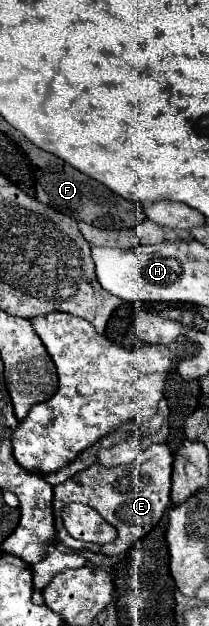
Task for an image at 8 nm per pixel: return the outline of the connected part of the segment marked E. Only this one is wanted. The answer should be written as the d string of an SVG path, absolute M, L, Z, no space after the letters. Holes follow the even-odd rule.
M150 445L148 449L144 449L140 453L138 461L132 463L130 467L106 469L100 465L92 465L80 473L76 473L68 481L54 487L52 511L54 511L56 541L74 551L94 551L94 553L102 553L102 555L122 555L122 553L130 551L138 543L138 539L148 535L160 523L162 515L170 507L170 473L172 473L172 453L166 445ZM72 501L90 505L94 511L98 511L102 515L102 519L118 531L116 541L112 541L108 545L94 545L94 543L84 543L84 541L72 539L60 519L62 507Z

